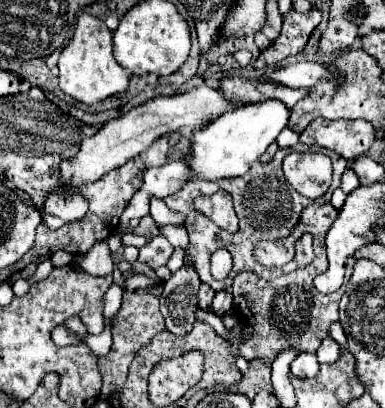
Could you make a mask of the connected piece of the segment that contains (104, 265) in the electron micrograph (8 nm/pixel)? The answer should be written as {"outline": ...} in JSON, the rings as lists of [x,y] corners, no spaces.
{"outline":[[[101,240],[99,244],[95,244],[87,254],[77,256],[75,262],[83,270],[87,270],[87,273],[95,274],[95,276],[105,276],[105,274],[112,274],[113,272],[112,253],[107,240]]]}

